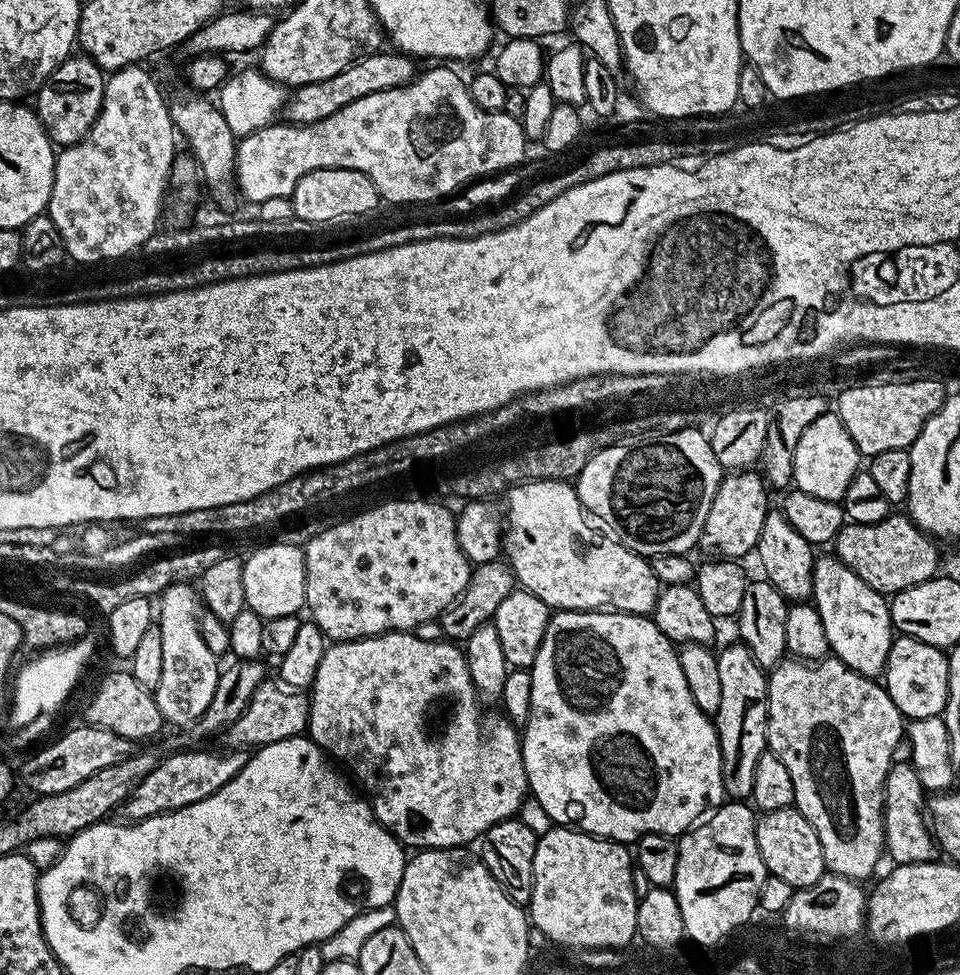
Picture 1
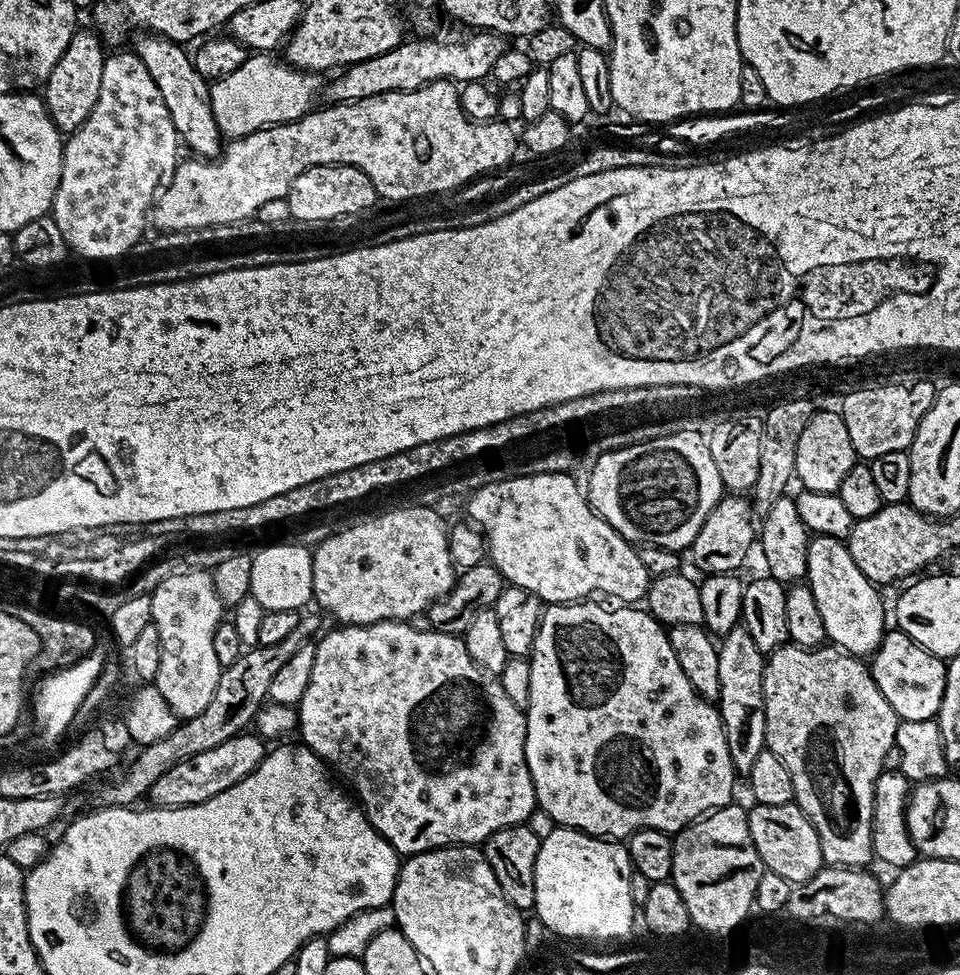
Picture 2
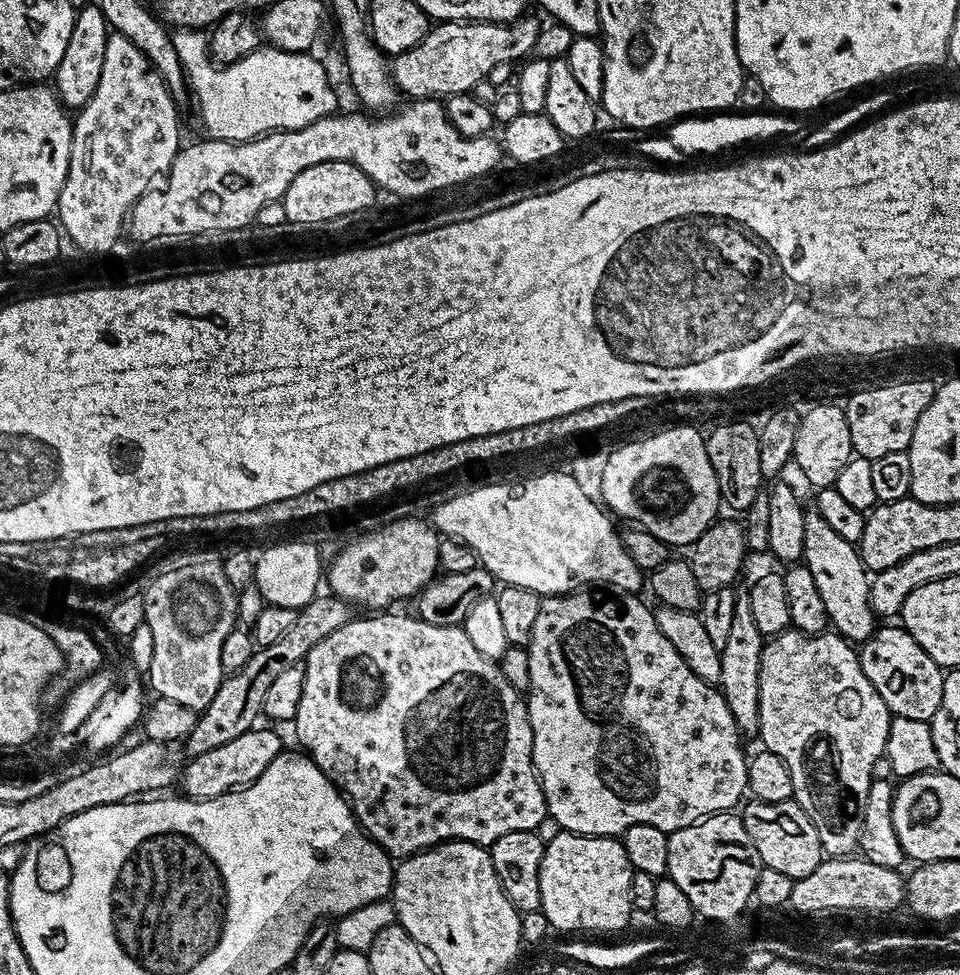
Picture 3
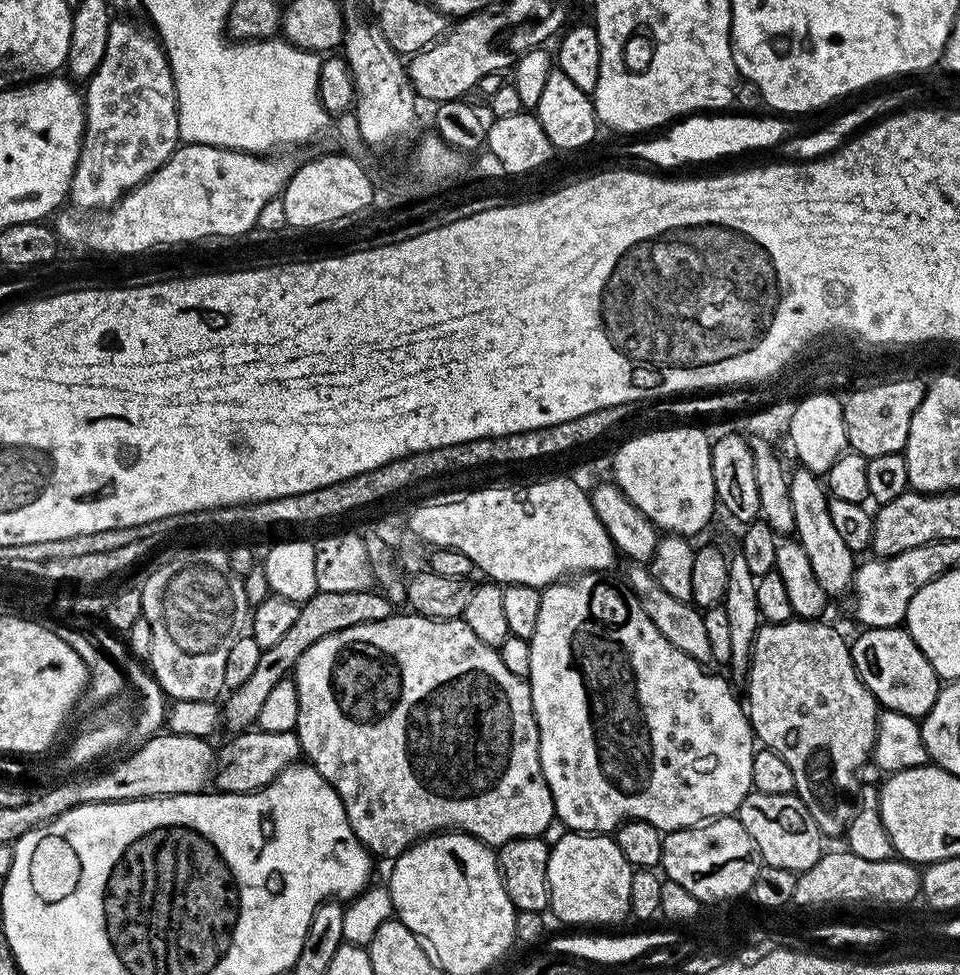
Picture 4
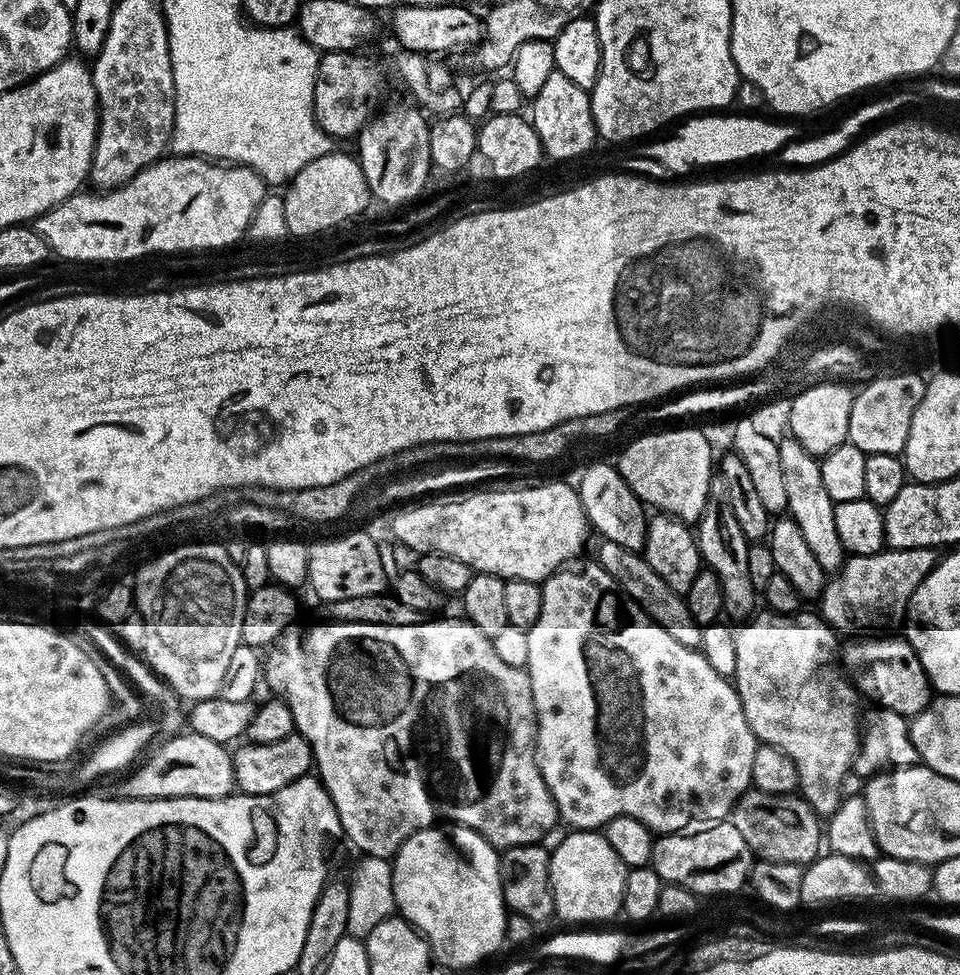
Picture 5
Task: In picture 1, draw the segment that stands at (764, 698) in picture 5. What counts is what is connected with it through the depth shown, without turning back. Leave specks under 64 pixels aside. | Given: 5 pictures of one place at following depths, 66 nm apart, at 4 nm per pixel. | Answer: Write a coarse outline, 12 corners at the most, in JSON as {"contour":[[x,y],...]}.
{"contour":[[841,660],[767,673],[767,751],[829,873],[885,855],[906,720]]}

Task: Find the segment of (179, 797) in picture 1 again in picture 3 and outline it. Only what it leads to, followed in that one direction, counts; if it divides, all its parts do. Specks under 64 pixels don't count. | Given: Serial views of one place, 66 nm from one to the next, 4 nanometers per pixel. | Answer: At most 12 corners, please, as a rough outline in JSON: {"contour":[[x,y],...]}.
{"contour":[[253,726],[191,757],[183,795],[209,800],[253,784],[282,751]]}

